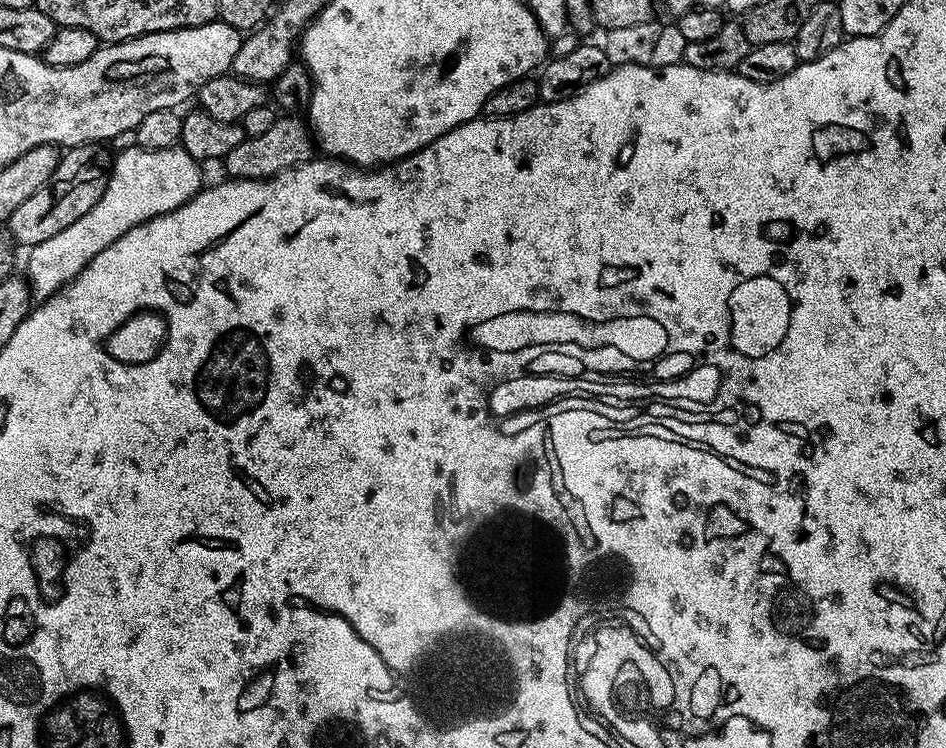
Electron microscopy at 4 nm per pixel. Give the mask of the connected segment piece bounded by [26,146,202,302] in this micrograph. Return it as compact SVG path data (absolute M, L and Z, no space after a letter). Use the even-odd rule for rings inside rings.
M131 146L125 152L117 151L112 161L112 173L108 175L108 185L106 190L102 194L102 198L91 210L87 212L82 218L78 218L78 222L74 222L74 226L66 226L66 230L62 230L59 234L54 234L54 238L46 238L46 242L38 242L37 244L31 245L30 251L32 252L28 256L28 272L26 271L26 279L34 293L37 301L43 302L52 296L54 293L61 291L64 285L71 282L80 271L90 263L90 261L102 250L106 250L106 246L110 246L118 238L122 238L122 234L126 234L134 227L135 224L147 224L148 221L153 220L155 216L161 216L167 212L173 212L174 209L180 208L189 200L191 196L195 196L202 187L202 181L200 181L200 168L202 168L201 161L196 160L193 156L184 149L182 146L174 148L167 148L166 150L146 150L139 146Z

